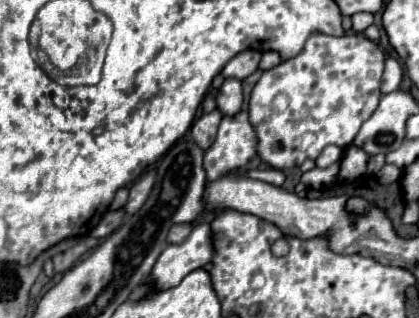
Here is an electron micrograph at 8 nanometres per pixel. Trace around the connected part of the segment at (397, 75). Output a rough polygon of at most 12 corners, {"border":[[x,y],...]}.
{"border":[[386,59],[382,91],[392,93],[402,81],[402,67],[396,59]]}

